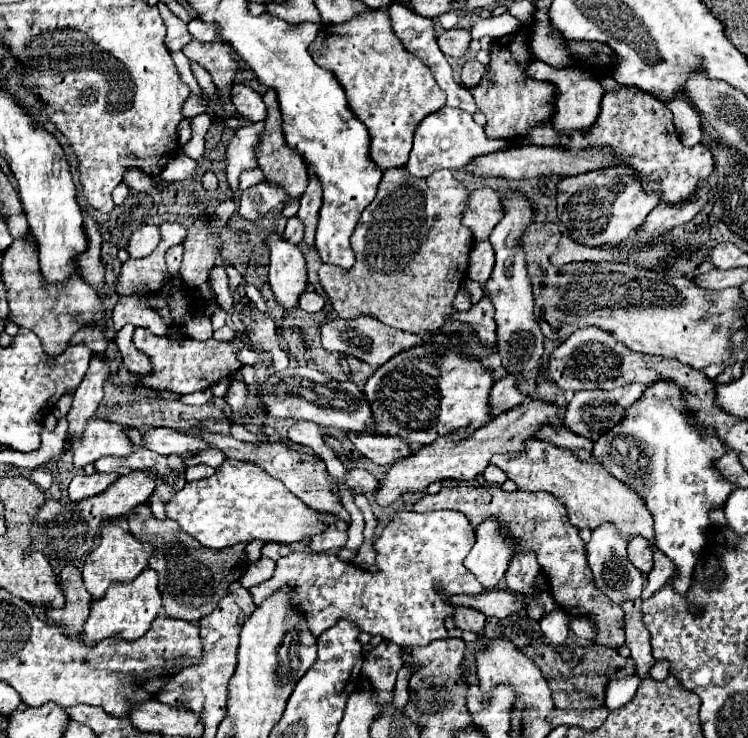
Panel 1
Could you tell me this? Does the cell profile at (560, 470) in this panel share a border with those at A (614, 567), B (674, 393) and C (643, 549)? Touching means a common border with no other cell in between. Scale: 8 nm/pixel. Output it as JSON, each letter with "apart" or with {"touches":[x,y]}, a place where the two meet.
{"A":{"touches":[614,524]},"B":{"touches":[632,490]},"C":{"touches":[642,536]}}

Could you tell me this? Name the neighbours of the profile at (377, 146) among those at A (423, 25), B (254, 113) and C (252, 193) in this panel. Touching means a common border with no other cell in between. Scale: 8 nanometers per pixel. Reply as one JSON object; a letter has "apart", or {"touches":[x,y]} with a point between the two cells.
{"A":{"touches":[415,56]},"B":"apart","C":"apart"}

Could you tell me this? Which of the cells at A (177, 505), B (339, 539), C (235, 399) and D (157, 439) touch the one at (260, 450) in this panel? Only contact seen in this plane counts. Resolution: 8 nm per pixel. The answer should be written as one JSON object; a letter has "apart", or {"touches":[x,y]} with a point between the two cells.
{"A":{"touches":[277,479]},"B":{"touches":[335,518]},"C":"apart","D":{"touches":[203,439]}}

